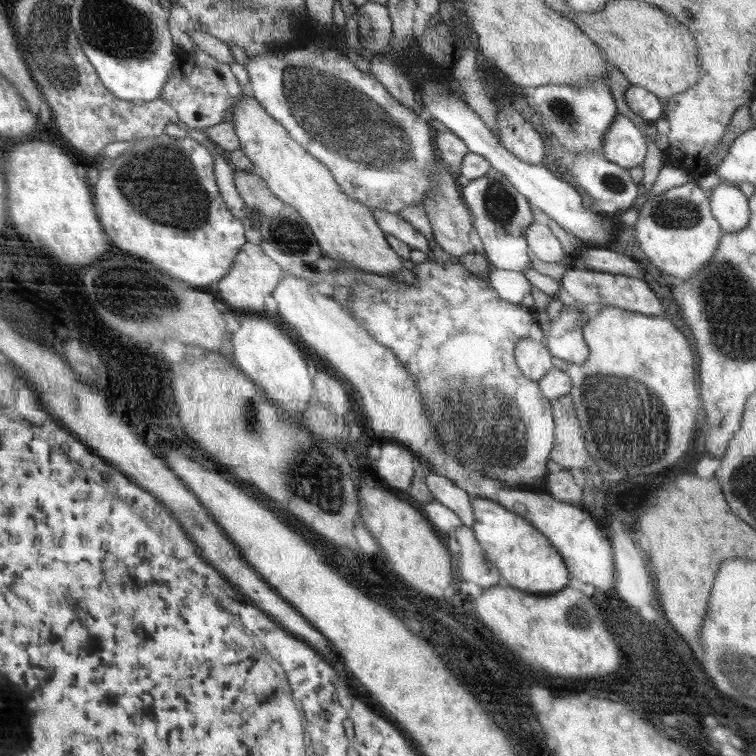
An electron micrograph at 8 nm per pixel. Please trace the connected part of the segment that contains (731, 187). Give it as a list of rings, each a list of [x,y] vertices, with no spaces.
[[[724,180],[710,192],[711,213],[728,233],[746,228],[750,218],[749,198],[738,185]]]

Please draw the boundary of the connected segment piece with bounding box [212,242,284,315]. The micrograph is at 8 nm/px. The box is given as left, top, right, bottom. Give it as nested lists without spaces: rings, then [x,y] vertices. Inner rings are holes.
[[[245,242],[234,256],[234,264],[224,278],[213,283],[212,288],[218,290],[218,298],[224,300],[230,308],[250,314],[260,314],[262,310],[269,312],[264,306],[264,298],[272,294],[283,277],[284,269],[271,256],[268,256],[262,247],[252,242]]]

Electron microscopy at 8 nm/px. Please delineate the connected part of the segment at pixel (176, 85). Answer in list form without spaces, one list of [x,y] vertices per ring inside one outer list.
[[[199,47],[194,52],[181,51],[179,61],[171,66],[170,77],[163,86],[163,99],[172,106],[186,129],[205,129],[230,119],[231,106],[243,93],[230,66],[216,60]]]

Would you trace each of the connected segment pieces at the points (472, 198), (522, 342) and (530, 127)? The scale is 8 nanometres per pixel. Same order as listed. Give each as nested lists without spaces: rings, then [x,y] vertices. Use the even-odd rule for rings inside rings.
[[[490,167],[484,176],[471,180],[460,191],[473,216],[473,226],[485,246],[484,256],[488,262],[496,268],[521,273],[531,267],[533,257],[527,243],[526,230],[532,222],[532,210],[526,202],[526,197],[516,190],[507,176]]]
[[[524,337],[518,341],[515,348],[515,358],[519,369],[536,382],[552,370],[550,352],[540,342],[530,340],[530,337]]]
[[[498,104],[496,127],[498,127],[504,145],[516,158],[528,164],[543,163],[544,141],[534,124],[526,122],[520,112],[514,110],[511,104]]]

